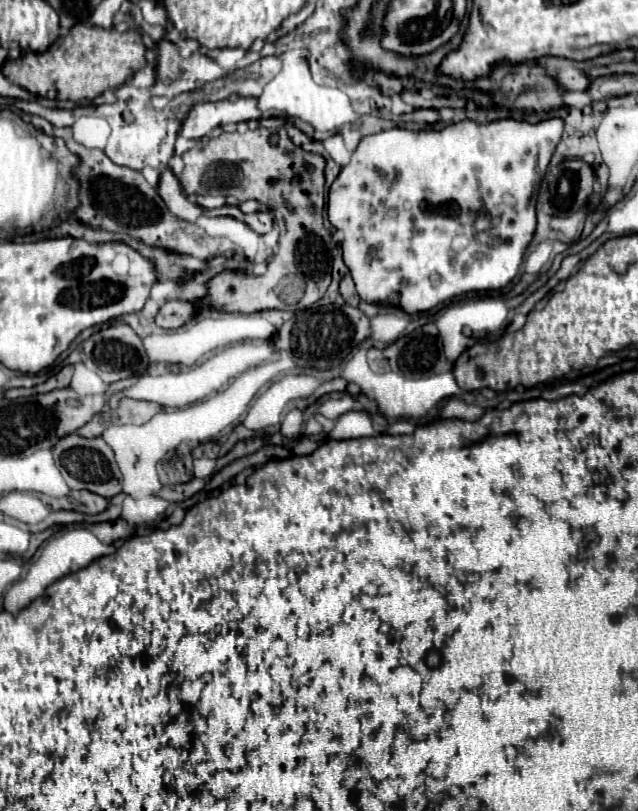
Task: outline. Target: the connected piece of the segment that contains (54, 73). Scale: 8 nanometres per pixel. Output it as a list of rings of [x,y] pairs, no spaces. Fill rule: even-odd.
[[[76,24],[70,32],[58,38],[46,52],[34,54],[28,52],[26,56],[14,62],[6,62],[2,66],[4,76],[26,88],[32,94],[52,98],[52,100],[94,100],[104,90],[120,88],[132,74],[146,66],[146,46],[142,42],[142,34],[128,30],[118,32],[114,28],[104,30],[96,26]]]

